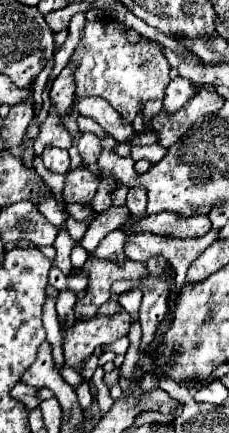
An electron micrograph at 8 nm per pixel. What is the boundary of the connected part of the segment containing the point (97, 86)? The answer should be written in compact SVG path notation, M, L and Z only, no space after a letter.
M114 18L86 22L70 62L76 64L74 80L78 96L104 96L116 112L132 122L146 102L164 98L164 90L170 82L170 64L162 54L164 46L148 38L128 44L128 36L124 36L124 32L128 32L128 28Z

